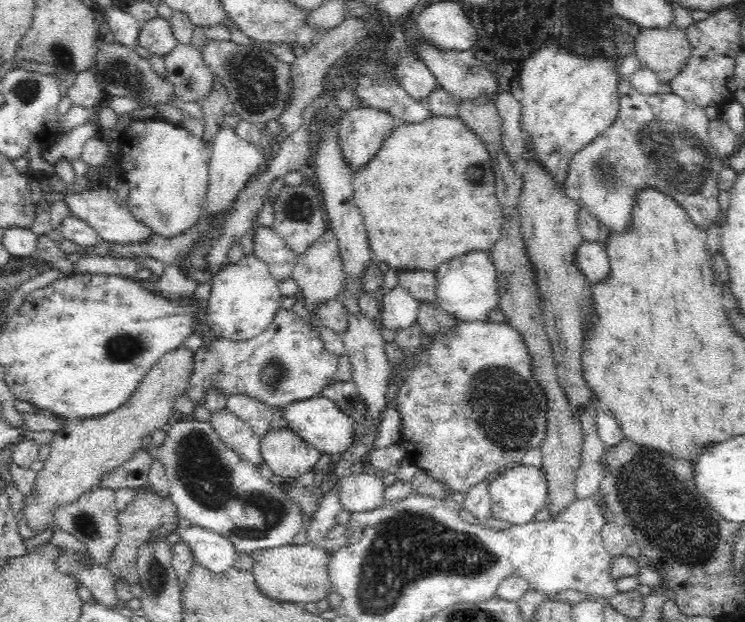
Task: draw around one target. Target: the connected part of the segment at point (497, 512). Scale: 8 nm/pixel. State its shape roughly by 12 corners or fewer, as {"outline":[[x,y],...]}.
{"outline":[[542,469],[490,479],[490,516],[521,525],[546,507]]}

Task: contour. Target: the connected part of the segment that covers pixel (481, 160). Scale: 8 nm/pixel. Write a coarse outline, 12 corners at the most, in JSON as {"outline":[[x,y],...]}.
{"outline":[[342,114],[374,262],[498,246],[486,145],[458,116]]}

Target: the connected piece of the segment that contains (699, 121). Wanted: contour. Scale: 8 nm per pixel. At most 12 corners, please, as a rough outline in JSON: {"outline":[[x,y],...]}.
{"outline":[[640,94],[572,158],[565,194],[624,235],[652,188],[698,229],[720,219],[704,108]]}

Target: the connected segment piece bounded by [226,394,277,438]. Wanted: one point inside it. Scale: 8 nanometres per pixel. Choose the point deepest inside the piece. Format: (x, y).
(258, 415)

